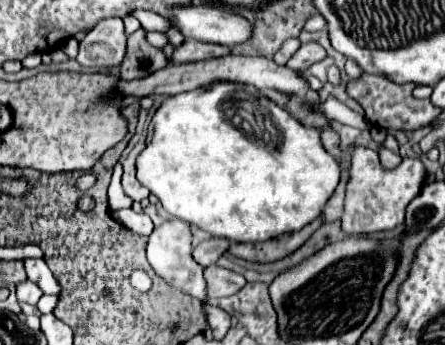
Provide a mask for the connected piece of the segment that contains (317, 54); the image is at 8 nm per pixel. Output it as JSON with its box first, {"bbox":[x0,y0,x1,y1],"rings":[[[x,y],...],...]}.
{"bbox":[287,43,325,71],"rings":[[[305,43],[297,49],[297,53],[287,61],[289,69],[301,71],[301,69],[309,69],[313,63],[321,61],[325,57],[325,49],[319,43]]]}

